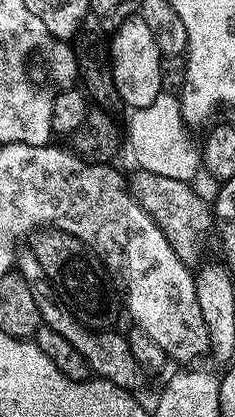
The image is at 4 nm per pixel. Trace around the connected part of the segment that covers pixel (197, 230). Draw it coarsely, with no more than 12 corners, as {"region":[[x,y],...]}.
{"region":[[134,170],[129,191],[175,257],[202,258],[211,207],[190,184]]}

